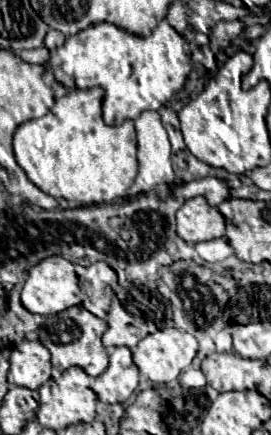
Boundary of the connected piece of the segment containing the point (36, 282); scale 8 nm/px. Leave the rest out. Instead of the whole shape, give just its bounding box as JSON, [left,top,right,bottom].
[20,256,82,316]

